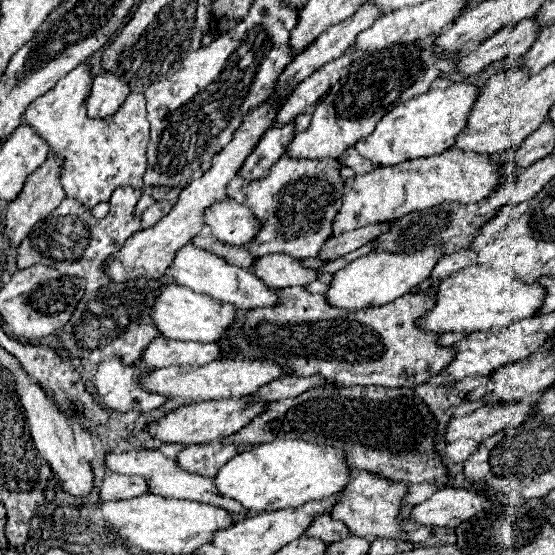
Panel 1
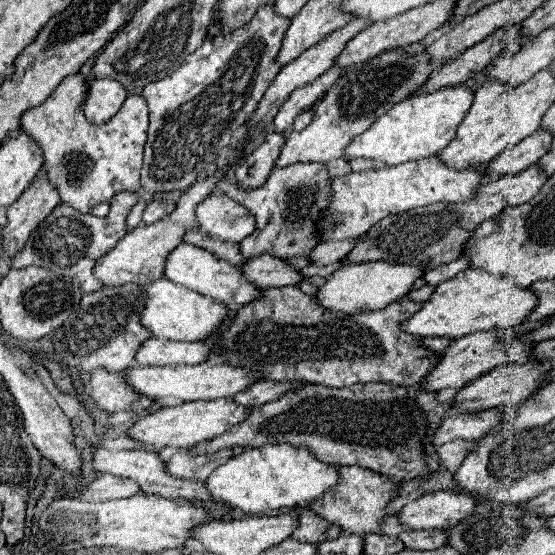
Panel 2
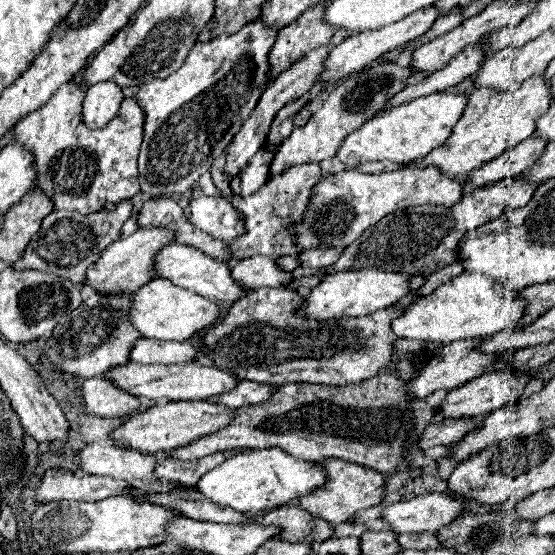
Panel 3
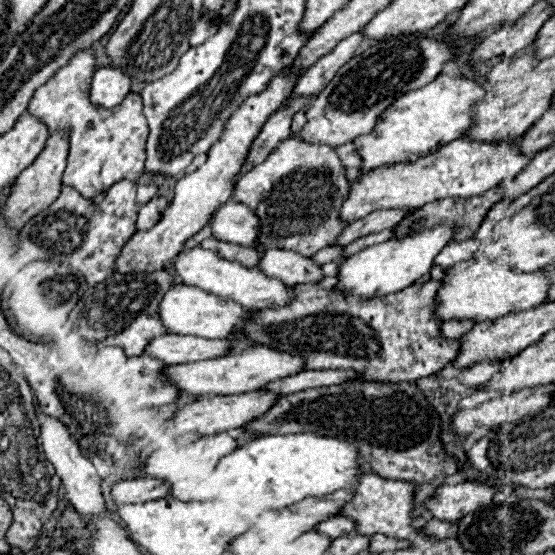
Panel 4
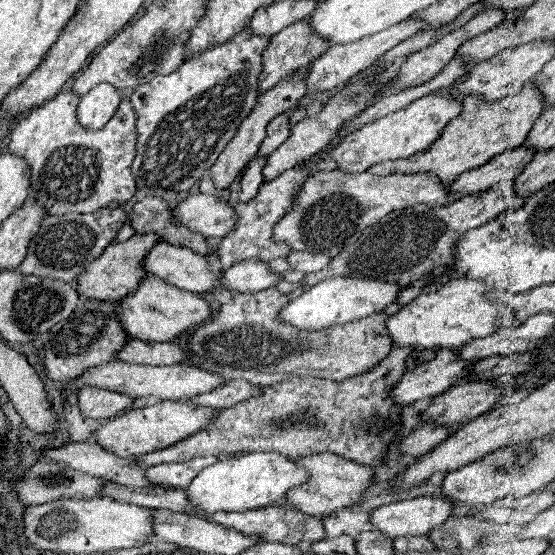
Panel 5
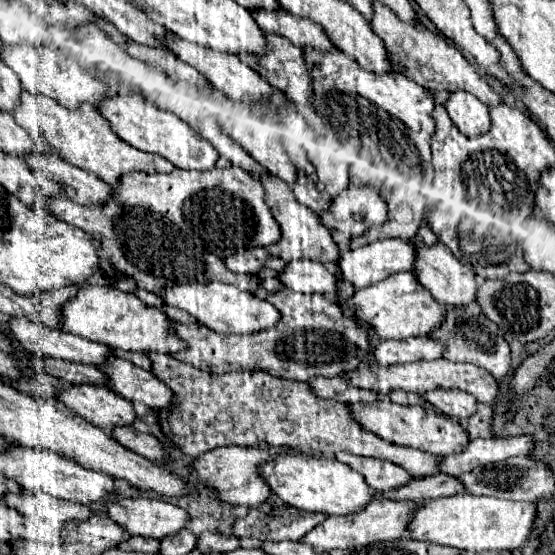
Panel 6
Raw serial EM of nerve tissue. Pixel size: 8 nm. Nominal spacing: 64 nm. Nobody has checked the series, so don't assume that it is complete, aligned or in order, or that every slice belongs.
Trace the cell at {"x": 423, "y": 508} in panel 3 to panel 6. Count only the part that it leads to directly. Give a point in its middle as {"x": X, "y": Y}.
{"x": 154, "y": 519}

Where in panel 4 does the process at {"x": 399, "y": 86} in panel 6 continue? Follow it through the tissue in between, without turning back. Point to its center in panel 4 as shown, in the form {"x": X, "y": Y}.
{"x": 187, "y": 111}

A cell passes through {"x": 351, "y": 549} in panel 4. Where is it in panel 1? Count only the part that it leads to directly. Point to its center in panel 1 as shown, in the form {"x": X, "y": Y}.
{"x": 352, "y": 548}

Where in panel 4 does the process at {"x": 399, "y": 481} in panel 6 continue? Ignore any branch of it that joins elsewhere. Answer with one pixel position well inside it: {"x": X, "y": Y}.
{"x": 204, "y": 456}

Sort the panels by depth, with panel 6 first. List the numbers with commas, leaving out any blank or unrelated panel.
6, 5, 3, 2, 1, 4

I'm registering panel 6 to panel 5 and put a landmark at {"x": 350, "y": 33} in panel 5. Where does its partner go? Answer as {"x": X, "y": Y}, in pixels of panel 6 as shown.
{"x": 211, "y": 36}

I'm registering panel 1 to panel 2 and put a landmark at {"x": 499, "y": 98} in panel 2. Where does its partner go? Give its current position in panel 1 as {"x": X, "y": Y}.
{"x": 499, "y": 98}

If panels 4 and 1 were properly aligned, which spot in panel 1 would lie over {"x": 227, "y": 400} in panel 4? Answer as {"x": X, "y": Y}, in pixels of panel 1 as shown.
{"x": 231, "y": 404}

